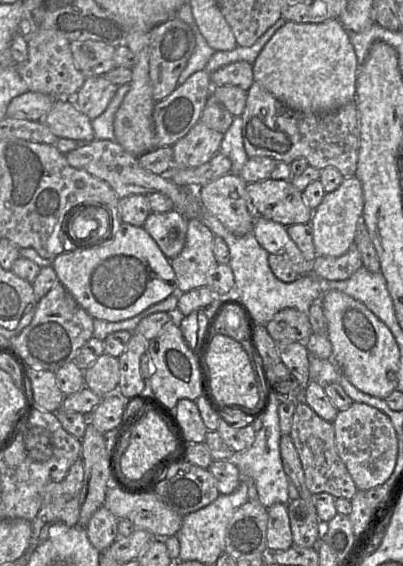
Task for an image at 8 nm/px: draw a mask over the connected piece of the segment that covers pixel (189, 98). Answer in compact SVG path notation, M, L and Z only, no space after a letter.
M203 69L192 74L169 96L155 103L153 109L153 126L157 148L174 145L200 121L212 87L210 73Z

